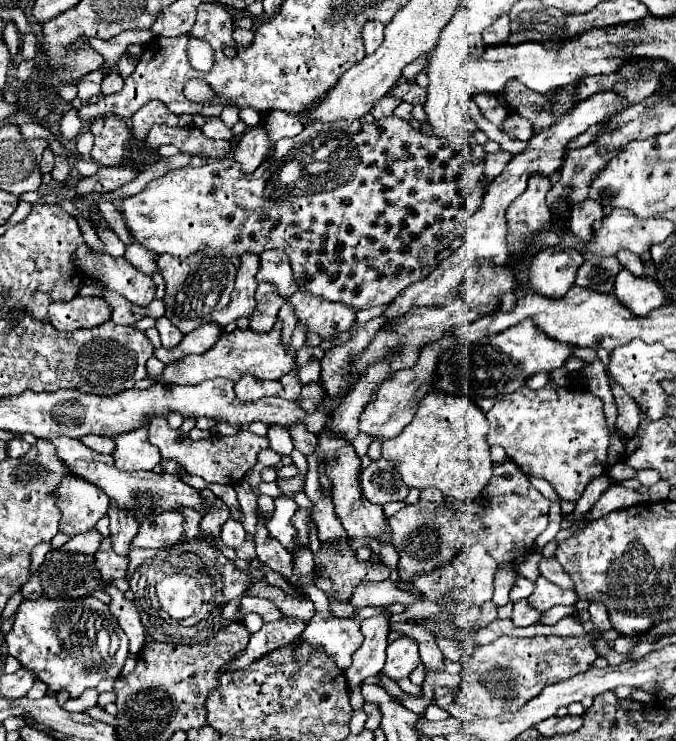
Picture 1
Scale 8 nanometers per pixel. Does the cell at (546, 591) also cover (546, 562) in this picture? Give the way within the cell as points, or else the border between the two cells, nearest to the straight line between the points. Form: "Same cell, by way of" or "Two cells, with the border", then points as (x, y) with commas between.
Two cells, with the border (541, 576), (545, 576), (547, 579), (549, 579), (549, 581), (551, 581), (551, 583), (556, 583), (559, 587), (574, 589)

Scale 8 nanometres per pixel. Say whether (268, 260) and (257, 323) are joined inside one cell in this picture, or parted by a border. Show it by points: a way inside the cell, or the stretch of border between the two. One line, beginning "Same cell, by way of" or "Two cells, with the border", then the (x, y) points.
Two cells, with the border (258, 282), (274, 283), (277, 286), (277, 289), (280, 291), (280, 294), (288, 298)

